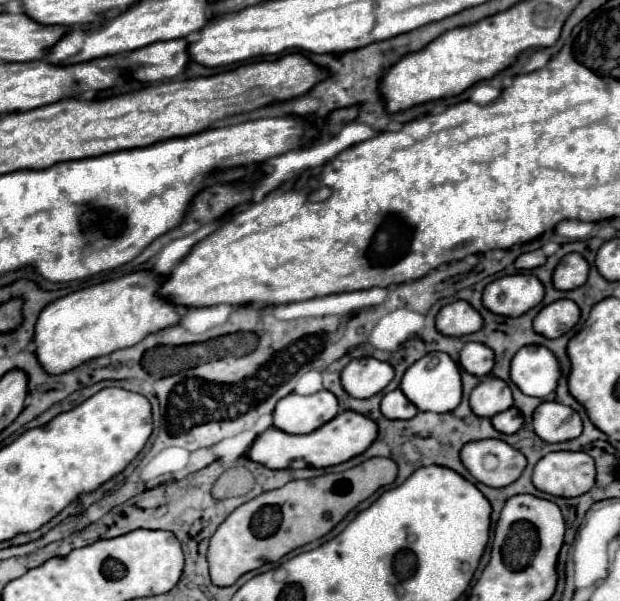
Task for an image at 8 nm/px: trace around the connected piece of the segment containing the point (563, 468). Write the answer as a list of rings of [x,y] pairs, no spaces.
[[[550,452],[538,460],[532,482],[540,492],[574,498],[594,486],[596,468],[586,452]]]

